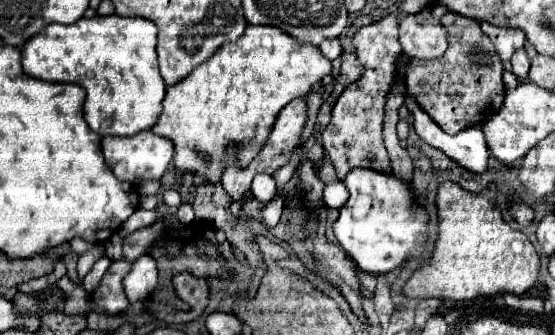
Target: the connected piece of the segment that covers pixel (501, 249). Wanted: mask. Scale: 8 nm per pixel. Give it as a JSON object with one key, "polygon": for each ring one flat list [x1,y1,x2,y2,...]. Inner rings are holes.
{"polygon":[[445,181,437,189,435,205,439,213,439,231,437,231,437,241,435,249,431,253,429,263,423,269,417,269,417,273,411,275,411,279,403,285,403,295,405,297,415,297,415,299,447,299,447,301,469,301,475,297,483,295,497,295,497,293,513,293,513,295,523,295,533,287,539,275,539,255,535,253,531,241,527,239,525,233,513,231,501,217,501,213,493,207,489,197,495,193,491,187,483,195,473,195,459,185]]}

